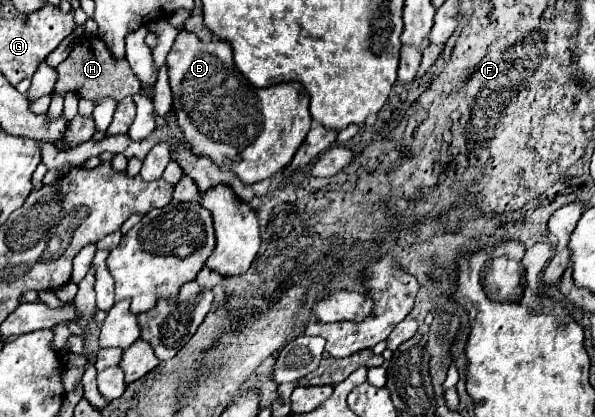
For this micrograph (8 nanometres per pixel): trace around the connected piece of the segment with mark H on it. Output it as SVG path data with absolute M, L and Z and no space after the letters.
M84 37L80 43L76 43L70 55L66 57L66 61L62 61L56 67L56 71L58 71L58 81L54 91L60 97L74 93L78 99L88 99L94 105L98 105L106 97L120 101L140 91L140 79L132 73L132 67L128 65L128 61L124 61L124 57L114 57L108 45L100 37Z

